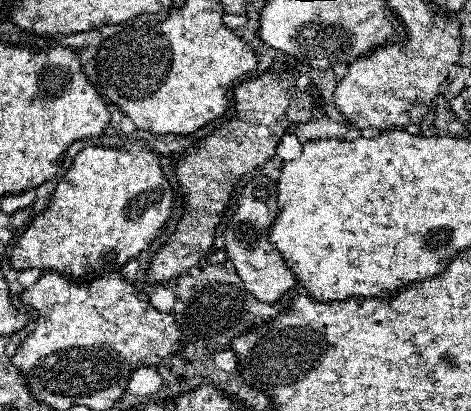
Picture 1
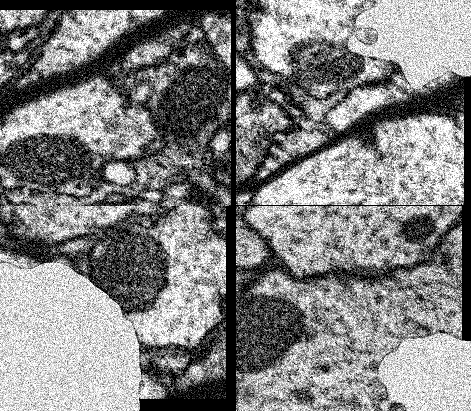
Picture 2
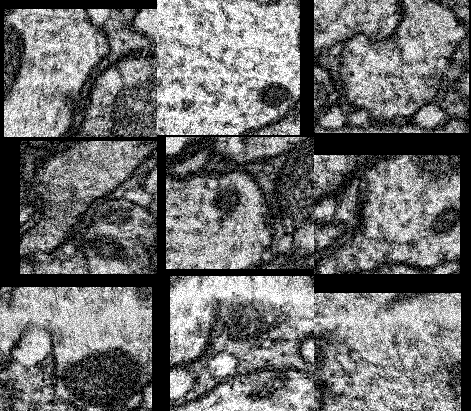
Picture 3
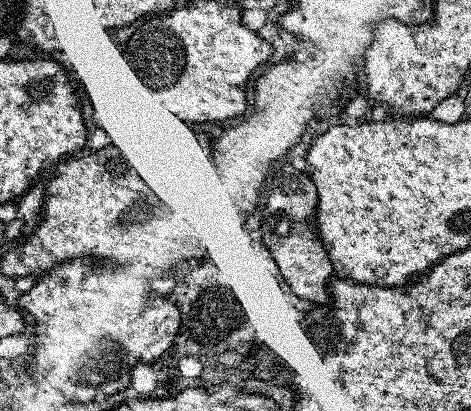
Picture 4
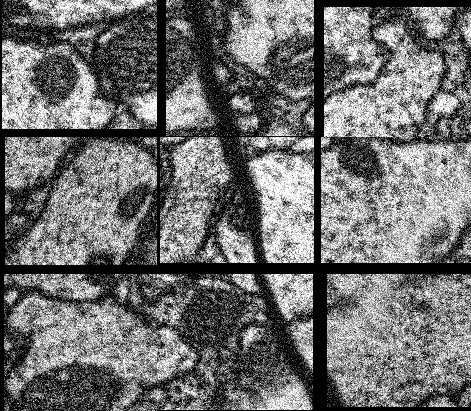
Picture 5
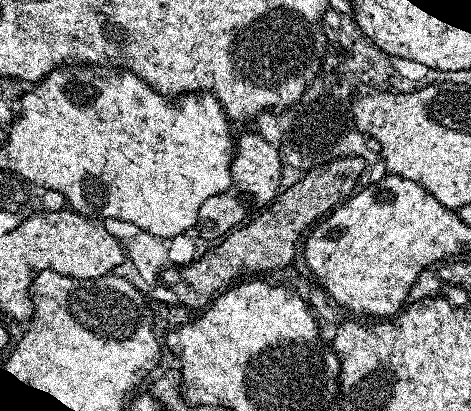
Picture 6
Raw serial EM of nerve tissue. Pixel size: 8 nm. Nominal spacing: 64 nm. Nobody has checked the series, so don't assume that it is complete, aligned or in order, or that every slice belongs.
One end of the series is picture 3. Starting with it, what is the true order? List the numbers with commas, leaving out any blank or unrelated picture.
3, 4, 1, 2, 5, 6

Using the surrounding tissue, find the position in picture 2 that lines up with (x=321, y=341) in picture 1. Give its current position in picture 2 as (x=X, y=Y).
(x=301, y=322)

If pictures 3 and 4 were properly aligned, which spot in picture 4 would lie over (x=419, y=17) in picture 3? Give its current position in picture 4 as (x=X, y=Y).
(x=456, y=5)

